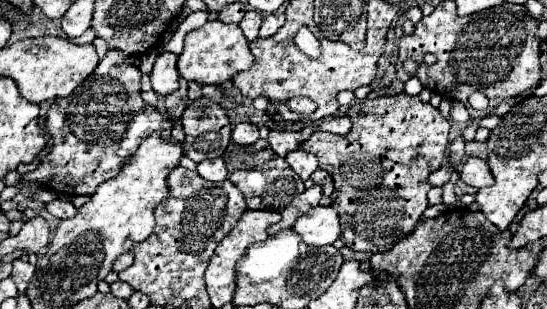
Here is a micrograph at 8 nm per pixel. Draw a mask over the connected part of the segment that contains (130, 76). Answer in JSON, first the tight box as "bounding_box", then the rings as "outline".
{"bounding_box":[17,50,173,196],"outline":[[[107,50],[95,72],[71,96],[57,98],[51,104],[47,112],[47,132],[53,138],[53,148],[33,172],[19,176],[17,186],[39,184],[65,196],[91,196],[101,182],[121,172],[125,160],[135,154],[147,136],[157,132],[169,140],[173,122],[143,102],[139,82],[139,68],[127,66],[121,52]]]}

